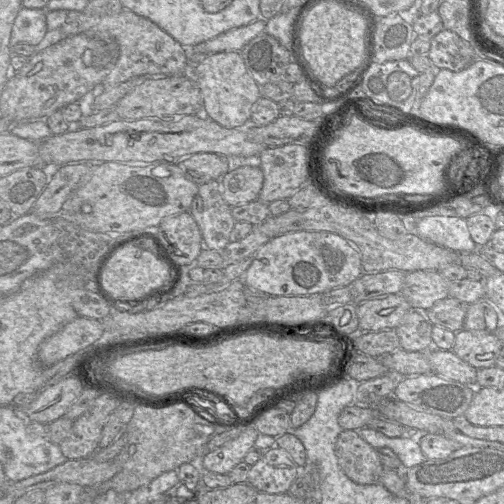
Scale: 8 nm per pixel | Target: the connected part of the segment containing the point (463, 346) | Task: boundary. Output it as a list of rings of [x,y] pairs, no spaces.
[[[462,329],[456,332],[452,351],[476,369],[495,366],[503,344],[493,332]]]

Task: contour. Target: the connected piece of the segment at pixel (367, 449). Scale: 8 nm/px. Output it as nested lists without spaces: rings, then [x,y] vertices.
[[[343,430],[335,444],[338,464],[344,474],[357,484],[379,482],[383,467],[377,450],[355,430]]]

